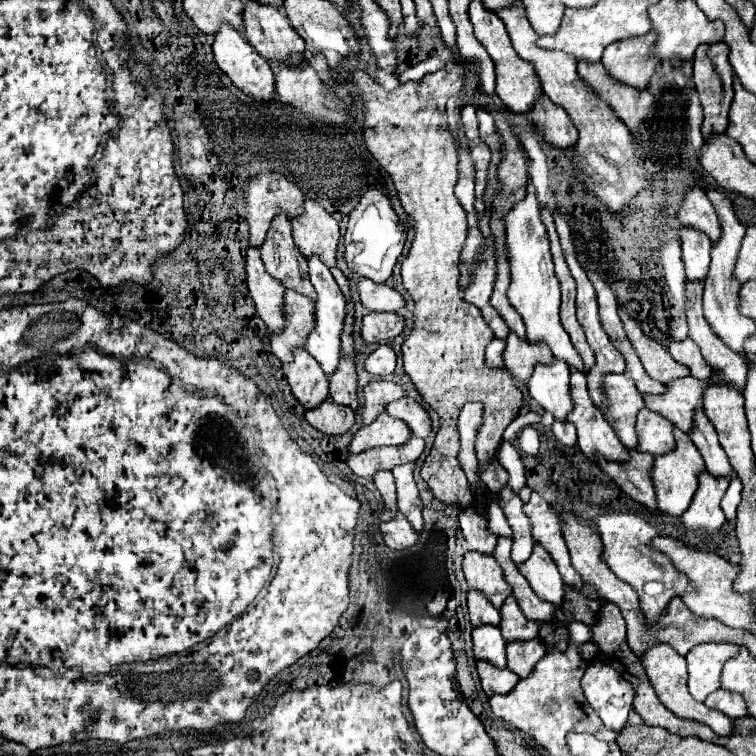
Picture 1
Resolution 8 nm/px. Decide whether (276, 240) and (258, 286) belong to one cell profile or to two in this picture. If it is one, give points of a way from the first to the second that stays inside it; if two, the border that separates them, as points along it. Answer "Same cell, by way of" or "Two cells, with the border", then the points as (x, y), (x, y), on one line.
Two cells, with the border (260, 248), (261, 259), (265, 264), (267, 273), (277, 279), (278, 282), (281, 282), (286, 289)

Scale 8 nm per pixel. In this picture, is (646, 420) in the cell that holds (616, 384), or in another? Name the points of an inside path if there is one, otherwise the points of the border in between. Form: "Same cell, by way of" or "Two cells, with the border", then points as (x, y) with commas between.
Two cells, with the border (636, 449), (639, 444), (639, 434), (636, 428), (637, 415), (645, 407)

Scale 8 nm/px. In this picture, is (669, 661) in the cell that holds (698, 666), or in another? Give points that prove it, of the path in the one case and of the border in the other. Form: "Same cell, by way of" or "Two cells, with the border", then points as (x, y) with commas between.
Two cells, with the border (686, 656), (686, 664), (688, 667), (689, 693), (693, 696), (693, 699), (696, 699), (700, 702), (704, 702)

